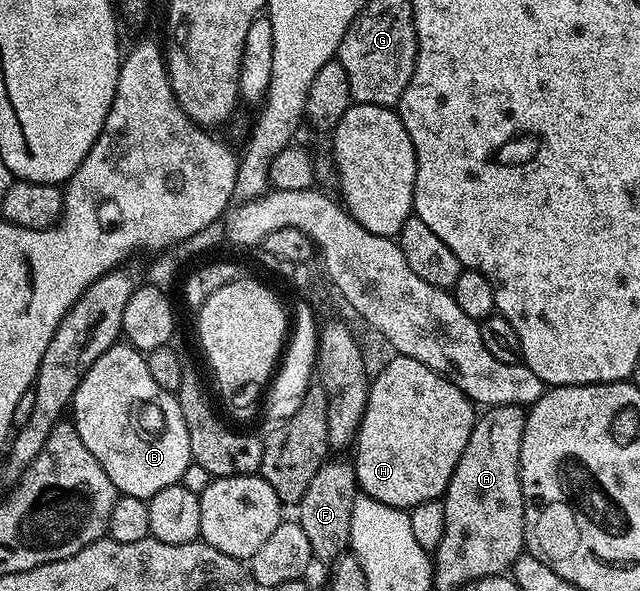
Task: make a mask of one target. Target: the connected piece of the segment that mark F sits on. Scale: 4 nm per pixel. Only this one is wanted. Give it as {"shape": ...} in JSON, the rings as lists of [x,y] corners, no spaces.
{"shape":[[[327,460],[316,472],[307,491],[303,494],[295,513],[298,524],[306,531],[311,541],[312,554],[316,561],[336,561],[349,545],[351,511],[359,494],[356,467],[352,461]]]}

